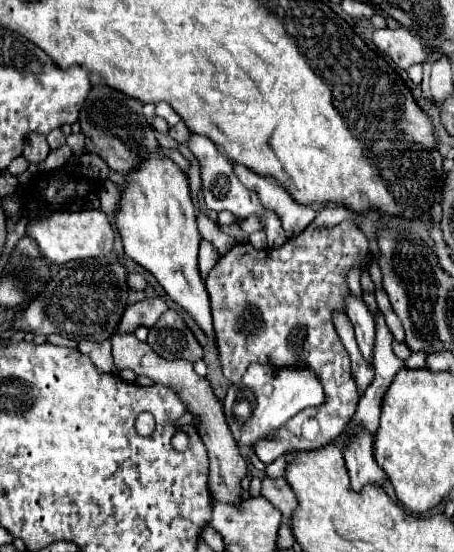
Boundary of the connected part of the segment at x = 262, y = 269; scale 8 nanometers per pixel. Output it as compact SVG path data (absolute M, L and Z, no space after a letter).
M347 219L335 227L321 229L307 227L301 235L291 237L285 245L273 249L257 251L251 243L237 243L229 253L219 257L217 265L205 279L205 287L213 309L213 329L217 337L223 375L233 385L241 383L251 363L259 363L269 365L271 369L305 367L317 375L317 379L325 389L325 403L321 407L303 409L293 419L289 419L289 423L285 423L285 427L281 427L281 431L277 431L273 439L267 439L265 443L255 447L257 457L267 465L273 463L277 457L289 455L293 451L315 451L331 445L345 431L349 419L353 417L353 411L359 403L359 395L351 377L351 359L341 343L341 337L337 335L333 315L335 311L347 313L345 307L345 299L349 297L347 273L369 271L369 265L363 265L367 255L369 255L369 239L361 233L361 229L353 219Z

